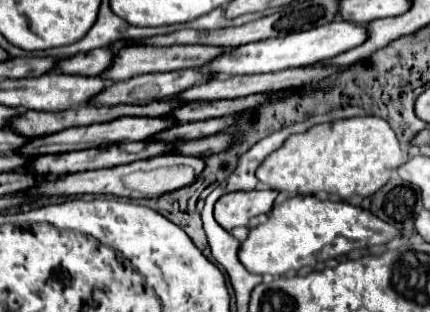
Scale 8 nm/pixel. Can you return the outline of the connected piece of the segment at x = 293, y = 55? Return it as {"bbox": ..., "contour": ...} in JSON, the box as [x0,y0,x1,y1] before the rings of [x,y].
{"bbox":[203,22,367,76],"contour":[[[331,22],[319,28],[311,28],[307,32],[295,32],[287,34],[275,40],[259,40],[255,44],[245,44],[243,48],[233,48],[231,52],[215,58],[211,64],[203,66],[205,72],[217,74],[217,76],[233,76],[233,74],[263,74],[263,72],[277,72],[285,68],[295,66],[311,66],[323,60],[329,60],[341,52],[347,52],[367,40],[365,26],[353,24],[353,22]]]}

